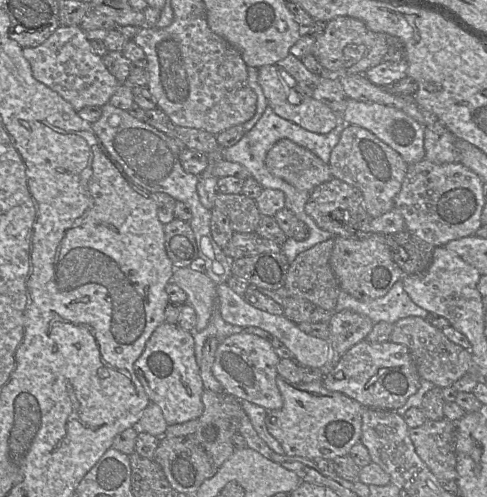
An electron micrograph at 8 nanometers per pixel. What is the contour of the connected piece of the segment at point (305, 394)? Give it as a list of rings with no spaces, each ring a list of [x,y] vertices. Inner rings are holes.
[[[277,376],[276,384],[283,406],[267,412],[266,427],[287,456],[333,460],[349,455],[351,448],[360,442],[364,407],[358,401],[328,390],[323,381],[290,383]]]

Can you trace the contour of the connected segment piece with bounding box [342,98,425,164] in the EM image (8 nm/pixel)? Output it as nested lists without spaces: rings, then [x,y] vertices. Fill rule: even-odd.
[[[348,98],[347,107],[342,114],[342,120],[369,130],[399,153],[407,164],[414,164],[425,159],[425,127],[399,109],[383,104],[366,103]]]

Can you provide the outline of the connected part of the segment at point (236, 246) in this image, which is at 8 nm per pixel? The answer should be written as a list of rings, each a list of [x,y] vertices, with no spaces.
[[[234,232],[228,244],[222,248],[224,253],[233,260],[254,256],[261,253],[282,252],[282,245],[265,239],[255,232],[237,233]]]

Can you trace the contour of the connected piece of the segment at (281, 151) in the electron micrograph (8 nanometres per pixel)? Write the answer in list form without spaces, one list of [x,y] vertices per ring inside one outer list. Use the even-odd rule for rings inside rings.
[[[280,139],[265,158],[268,171],[299,190],[311,192],[333,178],[329,164],[289,139]]]

